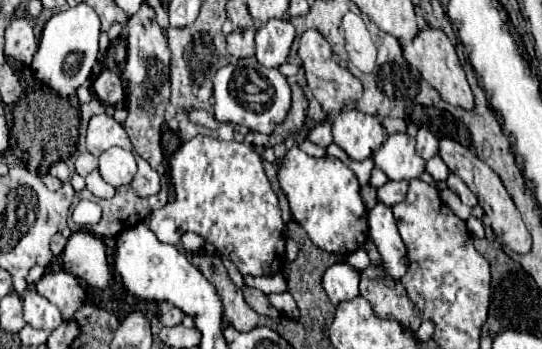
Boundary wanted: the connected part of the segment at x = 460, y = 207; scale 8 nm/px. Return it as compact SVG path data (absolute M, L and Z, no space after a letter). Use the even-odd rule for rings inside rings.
M441 188L441 200L443 200L443 202L445 202L445 204L447 204L447 206L449 206L449 208L459 216L459 218L463 218L463 220L469 218L471 208L465 206L453 190L449 190L449 188Z

